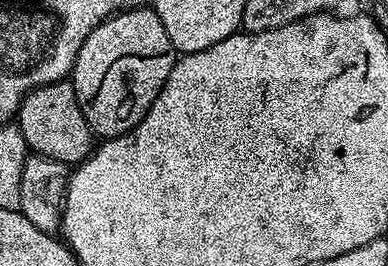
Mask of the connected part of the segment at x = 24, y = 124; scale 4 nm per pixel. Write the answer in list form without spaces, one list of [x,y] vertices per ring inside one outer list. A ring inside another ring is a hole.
[[[70,79],[32,88],[31,93],[21,102],[17,123],[28,149],[36,156],[57,158],[57,162],[62,164],[78,166],[93,151],[93,133],[89,122],[85,122],[85,114],[81,114],[81,106]]]

